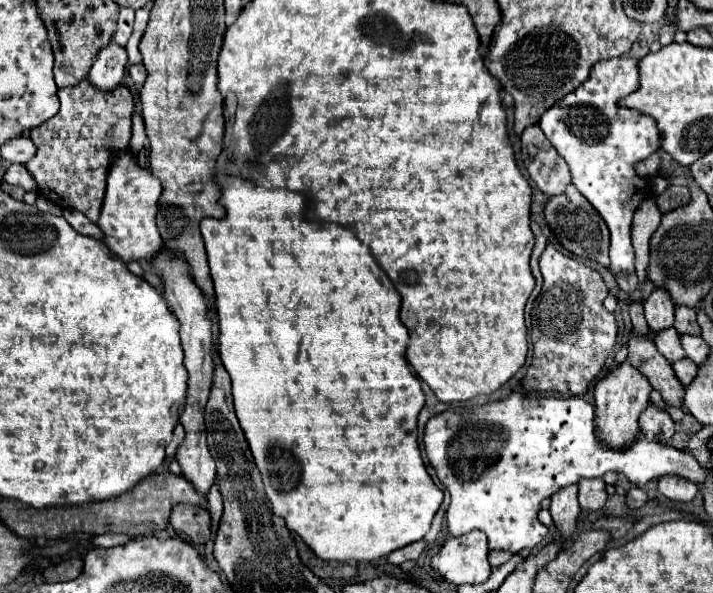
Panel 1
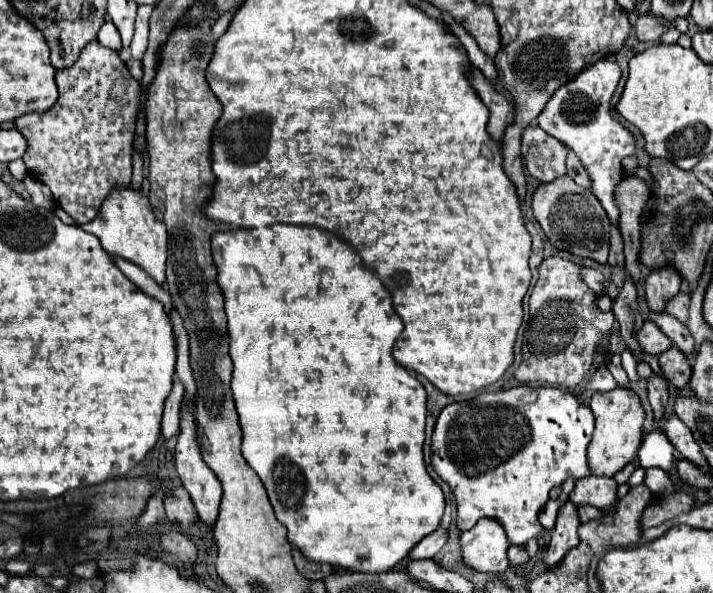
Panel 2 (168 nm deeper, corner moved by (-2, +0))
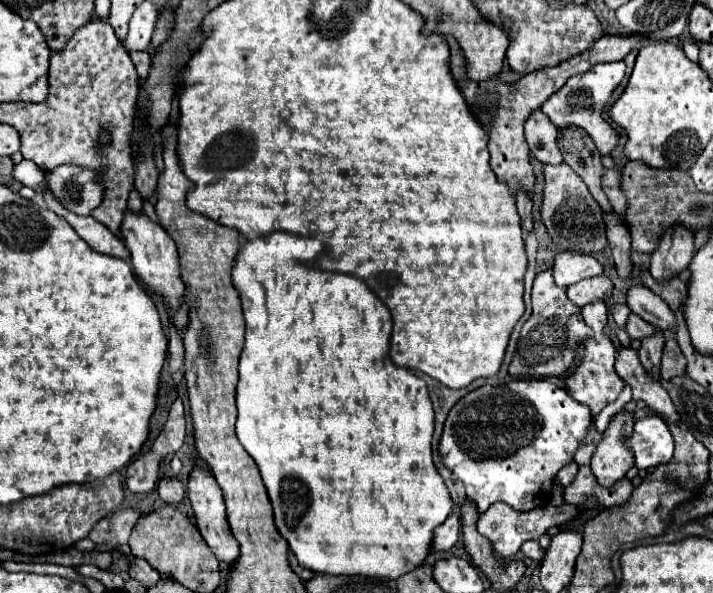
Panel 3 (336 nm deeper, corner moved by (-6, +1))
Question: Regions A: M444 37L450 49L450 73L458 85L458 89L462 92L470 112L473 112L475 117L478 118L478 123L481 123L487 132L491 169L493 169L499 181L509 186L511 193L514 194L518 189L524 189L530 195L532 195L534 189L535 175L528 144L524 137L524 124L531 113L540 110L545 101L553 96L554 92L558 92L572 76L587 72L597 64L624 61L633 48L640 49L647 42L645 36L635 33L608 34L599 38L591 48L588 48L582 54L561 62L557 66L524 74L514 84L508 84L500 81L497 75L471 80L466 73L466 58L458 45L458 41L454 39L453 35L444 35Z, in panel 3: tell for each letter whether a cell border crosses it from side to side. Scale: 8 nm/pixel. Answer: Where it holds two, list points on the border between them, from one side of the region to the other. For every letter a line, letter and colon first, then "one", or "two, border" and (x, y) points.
A: one

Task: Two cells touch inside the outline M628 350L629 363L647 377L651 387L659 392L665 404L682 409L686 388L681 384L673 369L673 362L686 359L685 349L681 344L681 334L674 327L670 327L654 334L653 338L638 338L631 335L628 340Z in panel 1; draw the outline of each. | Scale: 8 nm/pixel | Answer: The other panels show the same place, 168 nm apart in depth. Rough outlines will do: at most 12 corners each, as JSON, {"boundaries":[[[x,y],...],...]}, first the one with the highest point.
{"boundaries":[[[674,327],[653,335],[654,345],[673,364],[686,359]],[[631,335],[629,363],[665,404],[682,409],[686,388],[653,338]]]}

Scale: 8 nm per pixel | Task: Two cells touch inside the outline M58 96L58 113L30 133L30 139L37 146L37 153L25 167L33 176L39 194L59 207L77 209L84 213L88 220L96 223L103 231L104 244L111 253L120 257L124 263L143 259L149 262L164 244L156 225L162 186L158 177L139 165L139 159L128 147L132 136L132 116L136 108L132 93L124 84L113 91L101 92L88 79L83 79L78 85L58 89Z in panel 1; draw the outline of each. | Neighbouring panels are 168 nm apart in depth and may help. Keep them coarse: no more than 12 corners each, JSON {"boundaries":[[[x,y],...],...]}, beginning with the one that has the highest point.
{"boundaries":[[[88,79],[32,129],[37,190],[96,223],[134,97]],[[112,152],[96,225],[124,263],[163,246],[159,178]]]}

